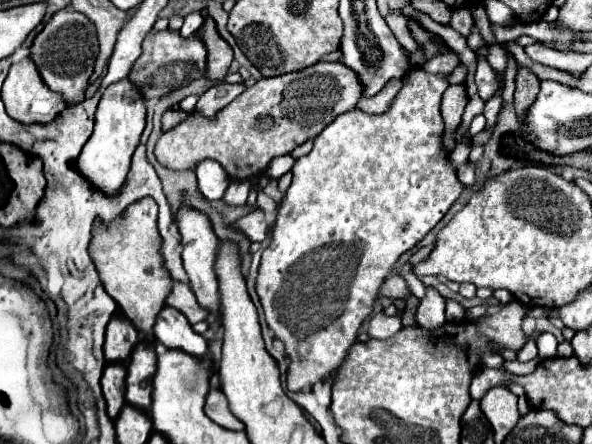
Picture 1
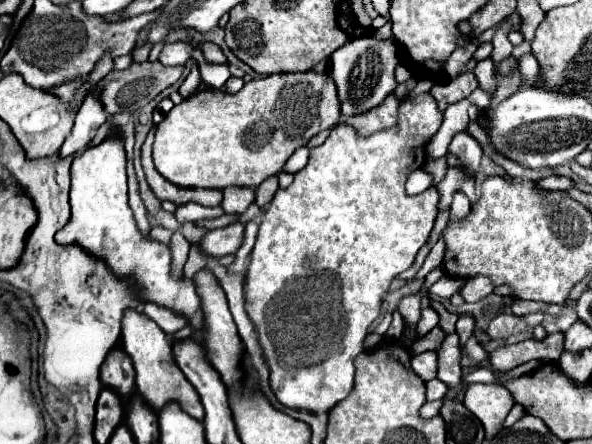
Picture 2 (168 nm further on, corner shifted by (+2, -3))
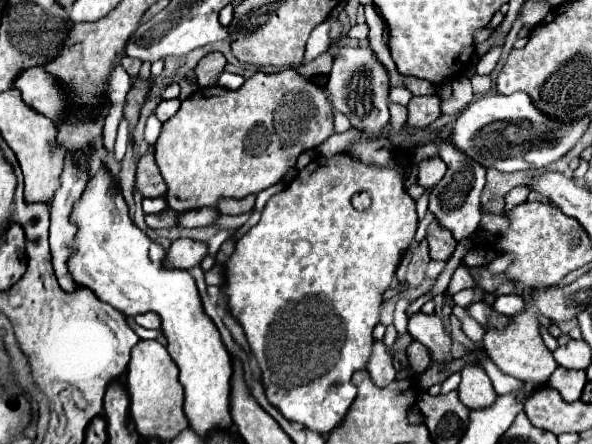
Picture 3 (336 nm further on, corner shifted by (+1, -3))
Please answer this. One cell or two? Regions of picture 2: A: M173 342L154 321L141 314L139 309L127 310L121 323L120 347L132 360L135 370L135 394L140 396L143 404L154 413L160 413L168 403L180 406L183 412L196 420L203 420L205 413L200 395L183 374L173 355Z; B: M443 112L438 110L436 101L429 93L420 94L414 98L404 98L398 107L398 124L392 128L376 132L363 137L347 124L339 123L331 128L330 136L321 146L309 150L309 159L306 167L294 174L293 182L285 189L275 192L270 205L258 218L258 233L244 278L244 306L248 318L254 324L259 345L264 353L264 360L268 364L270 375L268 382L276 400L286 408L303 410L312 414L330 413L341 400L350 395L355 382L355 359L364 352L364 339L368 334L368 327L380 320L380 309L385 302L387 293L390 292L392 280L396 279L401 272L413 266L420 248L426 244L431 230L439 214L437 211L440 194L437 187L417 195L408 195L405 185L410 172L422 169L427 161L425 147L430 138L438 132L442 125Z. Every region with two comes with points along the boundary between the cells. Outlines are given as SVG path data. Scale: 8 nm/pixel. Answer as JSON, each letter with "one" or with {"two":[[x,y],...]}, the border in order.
{"A":"one","B":"one"}

